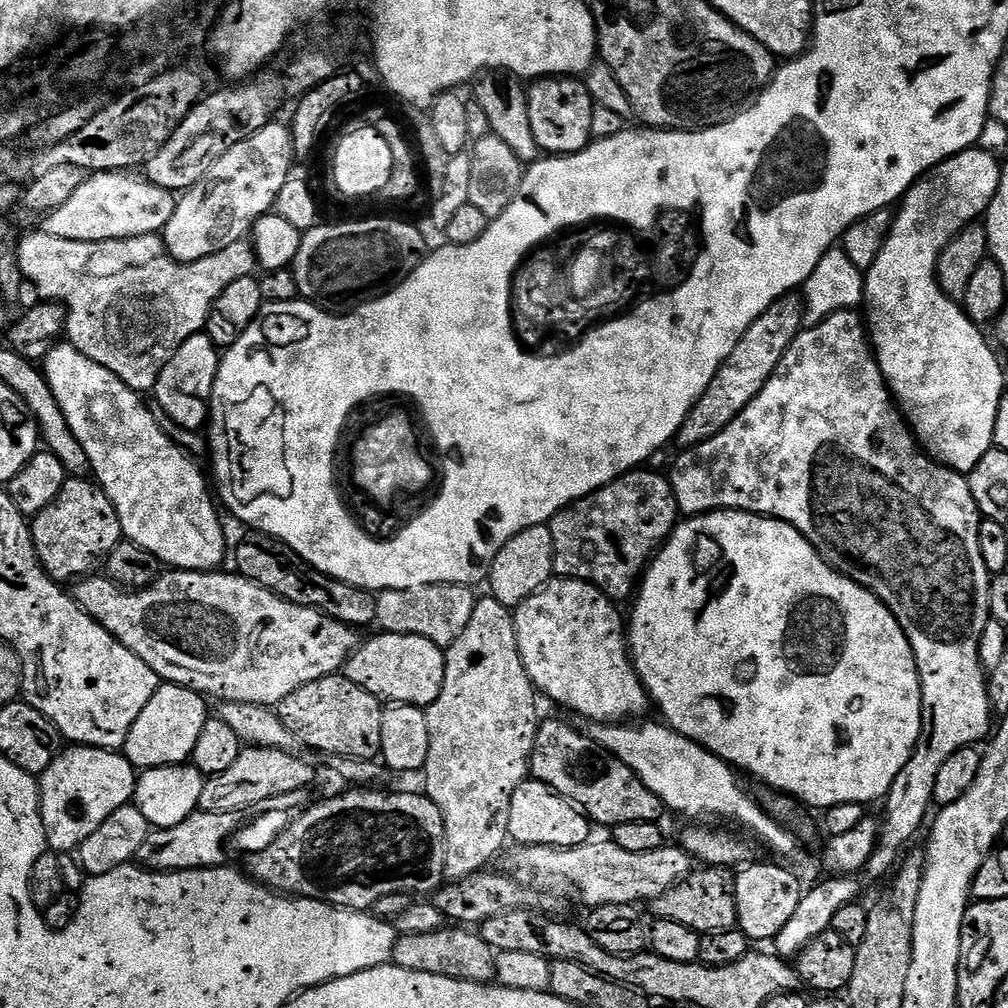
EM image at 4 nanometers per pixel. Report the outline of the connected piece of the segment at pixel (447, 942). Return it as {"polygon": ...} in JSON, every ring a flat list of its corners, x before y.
{"polygon":[[445,926,430,934,397,935,391,963,402,970,438,974,475,984,490,984,496,979,496,952,480,937,479,931,464,926]]}

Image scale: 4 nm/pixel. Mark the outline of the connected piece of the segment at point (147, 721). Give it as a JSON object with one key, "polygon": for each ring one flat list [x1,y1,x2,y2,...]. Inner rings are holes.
{"polygon":[[161,683,154,698,146,702,146,710,142,710,134,726,130,726,122,755,137,770,165,768,171,764,187,765,191,761,194,745,202,735,202,726,206,726,210,718,207,703,209,701,193,688,185,688,182,684]]}

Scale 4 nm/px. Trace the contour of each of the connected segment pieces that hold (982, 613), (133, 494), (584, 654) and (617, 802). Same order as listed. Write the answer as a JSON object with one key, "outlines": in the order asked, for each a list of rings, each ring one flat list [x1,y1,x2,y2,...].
{"outlines":[[[856,310,830,314,830,318,826,318,818,326,801,330,794,338,794,342,790,342,790,350,786,350,782,362,778,362,778,366,772,377,766,382,766,386,762,386,762,390,748,403,746,410,742,410,742,414,738,414,738,418,734,418,734,422,730,422,730,426,726,426,726,430,722,430,714,438,681,451,679,453,681,456,677,458,672,472,670,471,670,479,677,509,685,517,691,518,702,516,705,512,727,510,730,512,753,512,755,516,771,516,774,520,786,522,797,528,820,551,820,556,826,563,832,565,837,572,849,576,851,580,858,582,863,588,874,593,892,611,894,618,898,618,898,622,912,647,912,653,916,655,916,669,920,675,920,697,922,698,922,730,916,743,915,754,910,758,910,762,906,762,906,766,902,766,902,774,898,774,898,778,894,778,894,786,890,786,888,795,883,801,884,824,882,820,878,828,878,843,872,849,872,857,868,859,867,875,886,875,885,877,887,877,897,867,902,853,909,847,907,844,915,838,916,831,920,827,923,829,929,819,928,808,933,807,934,781,938,778,938,770,942,770,942,762,946,762,946,758,950,758,950,754,954,754,958,750,979,745,981,743,979,740,982,739,981,741,983,741,993,727,994,713,988,697,988,678,984,667,980,665,980,655,978,654,978,642,982,638,982,630,985,629,985,624,990,618,988,615,989,582,992,576,986,570,986,564,979,549,978,530,982,517,977,503,974,502,974,494,970,494,967,479,952,468,945,468,944,465,937,464,920,447,912,429,908,427,900,411,897,401,888,391,888,383,884,381,884,375,876,361,876,354,872,351,865,321,862,316,860,320,860,314]],[[67,342,54,345,50,350,50,354,42,361,42,371,48,380,48,385,58,402,58,406,62,406,62,414,66,414,66,422,70,426,74,438,78,438,78,442,82,442,82,450,86,450,88,466,95,483,103,488,104,493,110,498,110,502,114,502,114,510,118,510,118,518,120,519,124,536,131,543,142,546,142,550,154,554,154,558,158,558,161,565,167,566,169,569,183,570,185,572,210,572,219,569,223,565,220,563,224,560,224,528,220,525,219,514,216,513,217,505,214,503,214,496,210,491,209,481,208,484,204,481,204,476,200,473,199,466,192,461,195,459,185,452,184,449,178,447,165,434,162,426,158,426,158,422,154,422,154,414,151,407,147,403,144,405,145,397,141,393,135,392,130,386,126,386,126,382,122,382,122,378,118,378,118,374,106,370,106,366,98,366,98,362,86,358,86,354,82,354,73,344]],[[567,578,557,579,547,586,534,593,526,602,522,602,520,607,515,609,514,619,516,621,516,633,518,634,518,650,524,663,524,668,528,672,533,684,541,693,544,692,556,704,561,704,564,708,569,708,572,712,577,712,580,716,585,716,588,722,624,722,629,718,640,718,647,708,650,708,650,697,644,689,644,683,640,681,640,676,636,672,636,667,632,664,632,658,628,651,626,639,626,620,613,600,604,592,599,592,593,584,586,580,570,580]],[[548,720,539,725,536,729,536,737,534,738,534,746,532,747,532,759,530,761,530,776,531,779,542,782,547,786,547,788,552,789,559,796,564,796,568,799,571,804,576,805,585,816,588,817,589,821,593,825,599,826,599,824,608,824,607,826,615,826,618,824,625,824,626,822,656,822,661,818,660,815,665,815,666,809,663,802,658,798,658,794,654,794,650,789,639,780,634,774,634,770,630,770,630,766,626,766,626,762,622,762,616,756,612,756,609,752,602,746,598,746,594,741,592,741,591,735,579,732,576,728,571,728,564,720]]]}

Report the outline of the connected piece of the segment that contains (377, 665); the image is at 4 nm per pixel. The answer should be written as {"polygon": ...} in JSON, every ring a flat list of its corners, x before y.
{"polygon":[[380,632,361,643,348,658,342,674,350,682,362,686,370,694,389,705,409,704,427,709,440,697,442,682,446,674,445,649,430,642,430,638,418,638,414,634]]}

